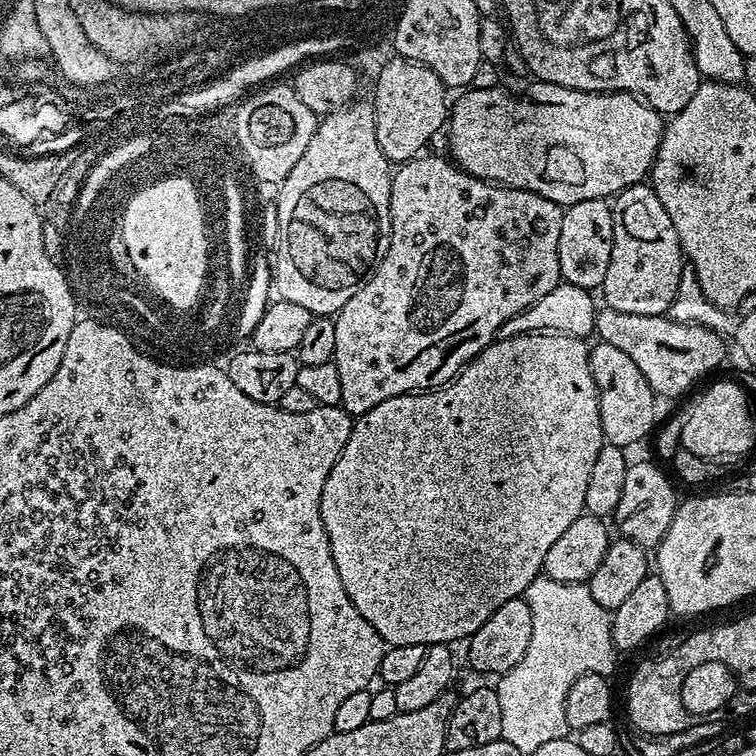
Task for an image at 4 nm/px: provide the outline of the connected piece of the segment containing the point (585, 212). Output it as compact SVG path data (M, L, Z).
M607 199L567 205L562 218L562 234L558 234L558 262L563 283L589 290L599 289L606 278L606 270L610 267L613 242L614 208Z

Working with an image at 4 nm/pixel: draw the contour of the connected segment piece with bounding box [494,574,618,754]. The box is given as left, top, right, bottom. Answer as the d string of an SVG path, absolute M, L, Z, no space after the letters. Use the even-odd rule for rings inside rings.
M541 574L537 576L534 582L530 582L530 586L524 591L523 599L527 600L530 606L530 614L534 614L534 634L530 634L530 646L526 646L526 654L522 654L518 666L514 666L510 671L503 673L497 679L500 681L495 681L494 687L498 694L498 702L502 706L502 734L500 739L510 742L510 746L518 746L521 754L531 754L534 750L538 750L538 746L546 746L546 742L562 740L569 735L570 729L566 722L566 694L570 694L570 686L574 686L578 677L587 672L596 672L600 676L612 674L612 671L616 668L618 650L612 641L612 612L598 604L593 595L590 594L587 583L558 582L554 578Z

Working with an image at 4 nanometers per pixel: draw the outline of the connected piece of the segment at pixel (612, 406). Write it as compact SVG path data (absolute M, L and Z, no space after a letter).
M603 342L593 343L588 349L590 368L598 390L598 406L602 418L602 430L607 443L625 448L630 442L648 440L656 424L656 403L658 397L650 382L642 378L642 370L618 346Z

